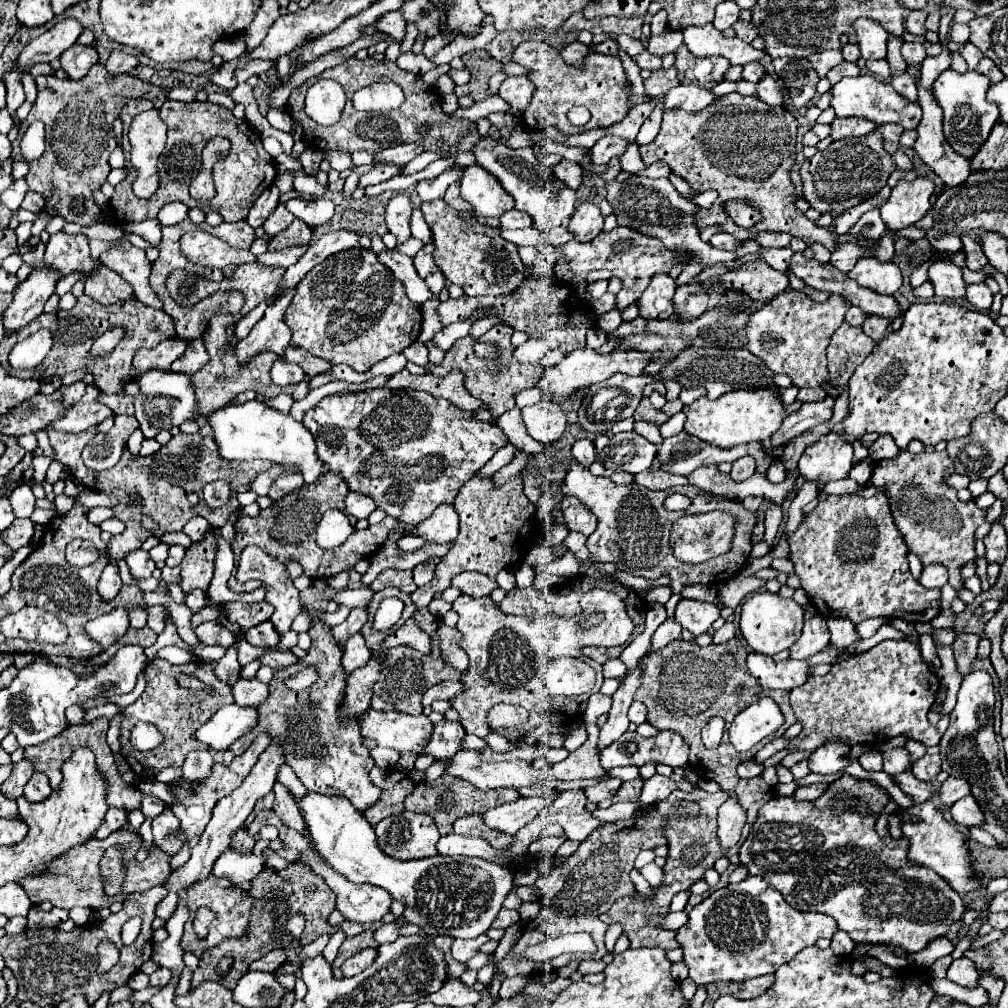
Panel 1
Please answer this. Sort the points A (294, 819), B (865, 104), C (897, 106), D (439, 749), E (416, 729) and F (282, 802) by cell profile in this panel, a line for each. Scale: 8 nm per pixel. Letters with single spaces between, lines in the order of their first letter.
A F
B C
D
E

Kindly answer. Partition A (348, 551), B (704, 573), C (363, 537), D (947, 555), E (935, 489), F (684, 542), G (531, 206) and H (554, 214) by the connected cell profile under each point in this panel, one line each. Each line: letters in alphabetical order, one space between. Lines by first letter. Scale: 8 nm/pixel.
A C
B
D E
F
G H

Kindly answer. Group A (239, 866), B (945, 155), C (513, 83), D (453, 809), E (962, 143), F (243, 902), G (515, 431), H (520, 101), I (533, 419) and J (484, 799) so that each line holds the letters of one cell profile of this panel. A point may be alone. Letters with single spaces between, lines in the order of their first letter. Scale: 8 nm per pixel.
A
B
C H
D J
E
F
G
I

